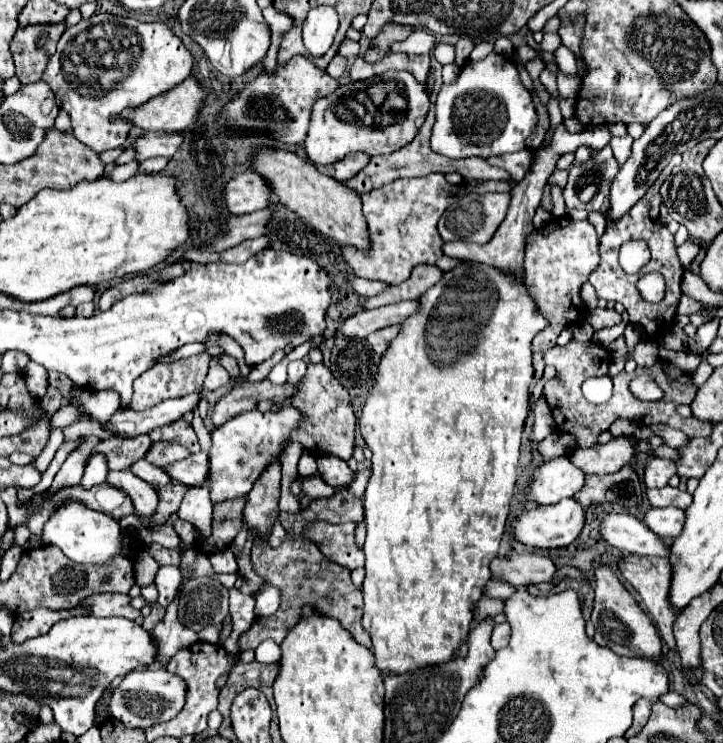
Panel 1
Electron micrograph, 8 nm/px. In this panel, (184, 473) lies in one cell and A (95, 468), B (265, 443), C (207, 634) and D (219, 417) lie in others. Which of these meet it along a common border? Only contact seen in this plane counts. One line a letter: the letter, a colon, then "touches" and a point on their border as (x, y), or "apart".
A: apart
B: touches (207, 469)
C: apart
D: apart

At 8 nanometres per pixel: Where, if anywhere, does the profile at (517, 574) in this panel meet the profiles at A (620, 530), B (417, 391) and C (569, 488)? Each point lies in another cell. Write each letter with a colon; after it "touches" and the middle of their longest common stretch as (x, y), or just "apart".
A: apart
B: touches (490, 567)
C: apart

